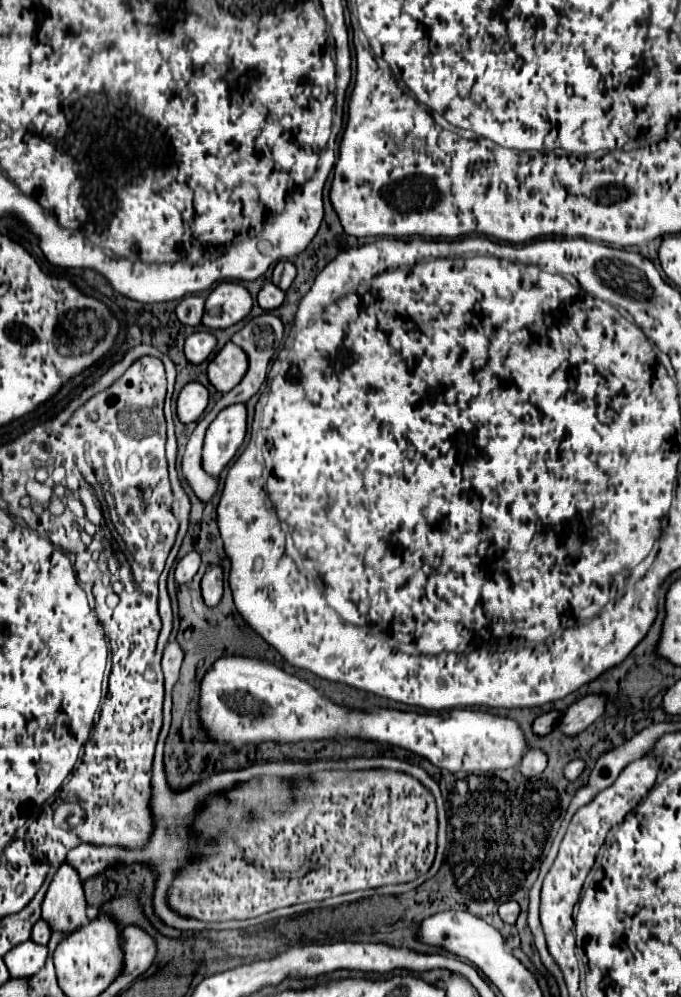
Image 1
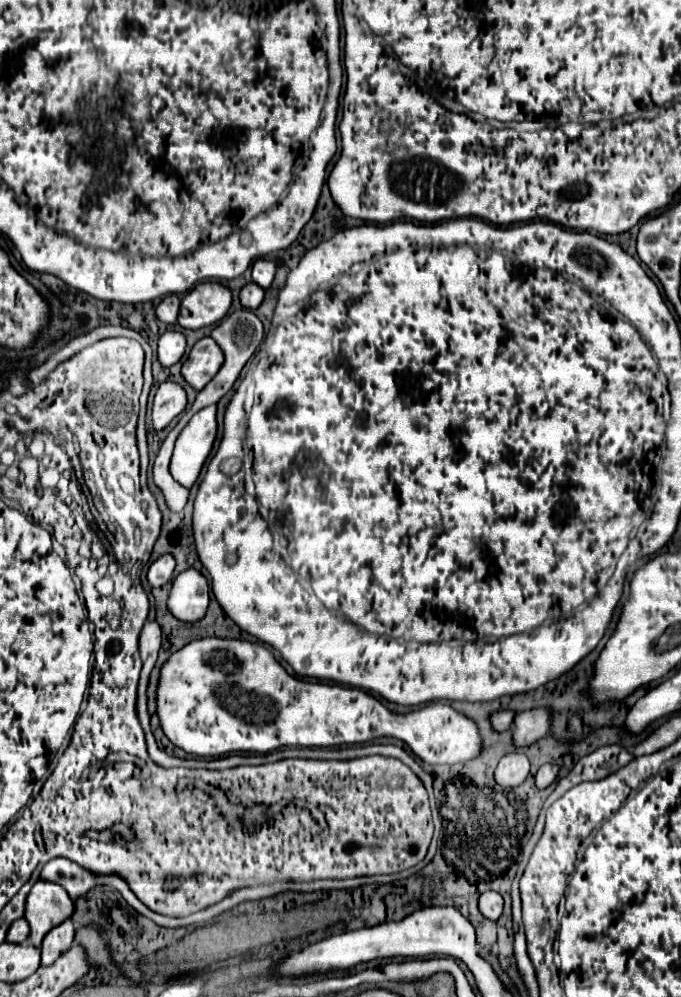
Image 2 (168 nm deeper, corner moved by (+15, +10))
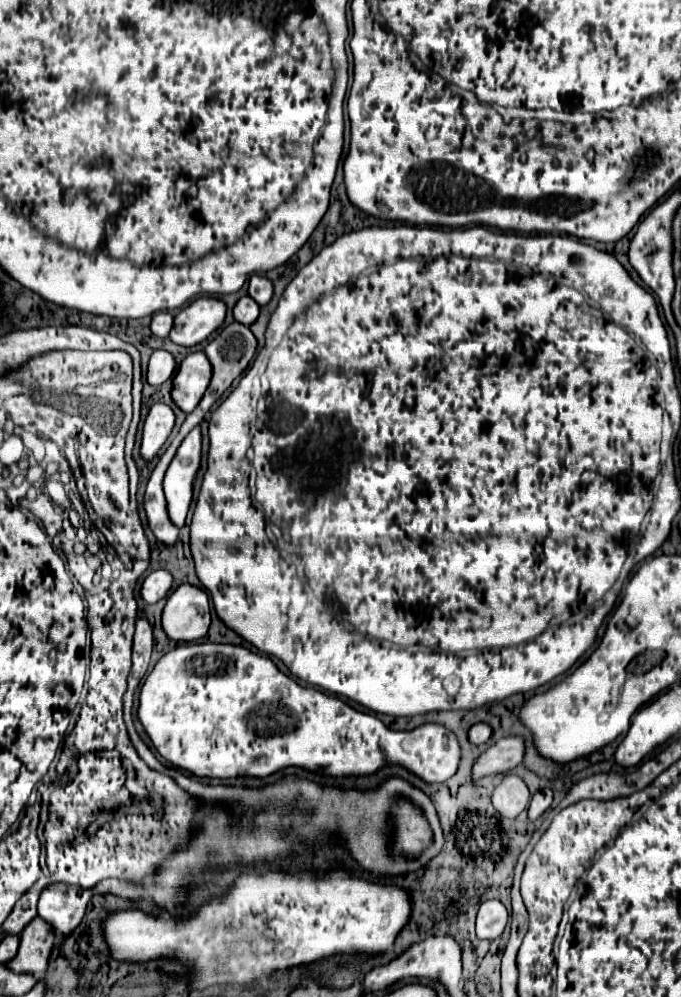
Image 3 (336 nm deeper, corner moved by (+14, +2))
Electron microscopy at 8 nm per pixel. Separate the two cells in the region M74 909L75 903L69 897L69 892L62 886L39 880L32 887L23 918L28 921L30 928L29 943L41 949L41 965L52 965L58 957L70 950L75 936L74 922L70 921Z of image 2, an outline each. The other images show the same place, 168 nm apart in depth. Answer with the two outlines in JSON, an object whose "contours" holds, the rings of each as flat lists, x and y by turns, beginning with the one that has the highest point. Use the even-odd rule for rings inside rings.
{"contours":[[[39,880,28,894,23,916,23,918,28,921,30,928,30,936,28,936,29,943,33,945,33,947,39,948,44,940,44,936,46,936,50,930,55,929,64,921,70,921,74,909,75,903,69,897,67,890,60,885]],[[64,921,44,936,41,946,41,965,52,965,58,957,70,950,74,943,74,922]]]}

